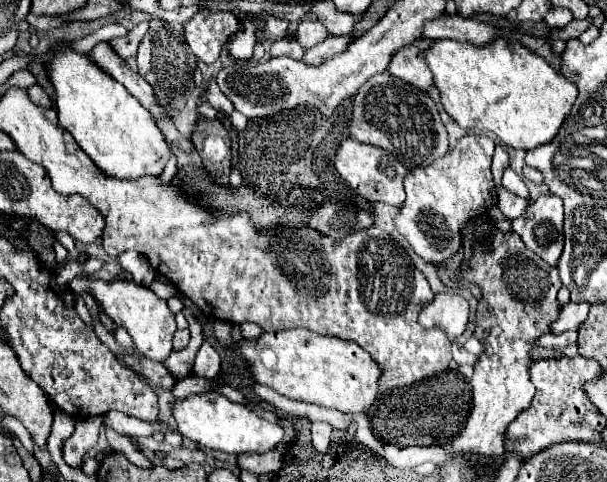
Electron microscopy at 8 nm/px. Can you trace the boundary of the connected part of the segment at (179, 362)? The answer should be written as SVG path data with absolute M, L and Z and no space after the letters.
M184 309L184 315L186 315L186 321L188 321L192 339L190 339L186 349L183 349L181 352L172 351L169 357L163 362L163 365L177 379L184 379L192 373L196 353L198 353L204 341L200 321L188 309Z

